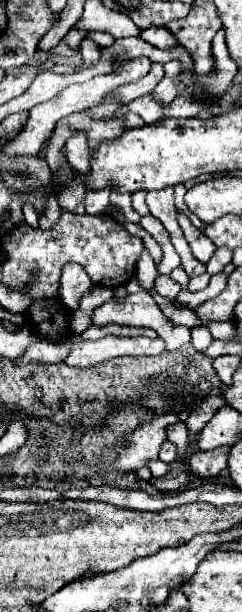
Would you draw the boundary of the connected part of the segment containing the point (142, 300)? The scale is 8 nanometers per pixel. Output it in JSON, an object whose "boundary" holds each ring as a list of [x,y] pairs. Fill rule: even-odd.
{"boundary":[[[148,293],[128,295],[124,299],[108,299],[94,311],[94,325],[136,325],[154,329],[164,341],[166,349],[178,349],[190,341],[190,329],[182,325],[172,325]]]}

